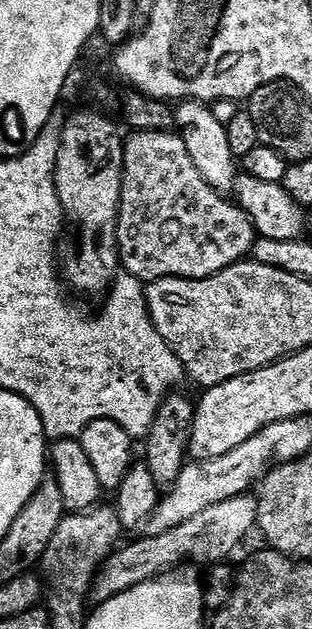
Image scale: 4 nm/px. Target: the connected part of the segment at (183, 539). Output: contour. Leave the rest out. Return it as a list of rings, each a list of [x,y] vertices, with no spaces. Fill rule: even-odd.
[[[246,494],[231,498],[227,502],[219,502],[219,506],[211,506],[211,510],[203,510],[203,514],[195,514],[191,522],[183,522],[179,526],[168,528],[158,536],[145,534],[140,538],[130,539],[133,541],[129,545],[126,543],[118,547],[101,565],[100,572],[94,576],[92,603],[99,605],[107,602],[143,582],[154,580],[156,576],[173,571],[174,568],[186,562],[212,566],[228,561],[229,555],[248,538],[249,531],[257,528],[258,501],[252,500],[251,497],[252,495]],[[141,538],[142,540],[137,540]]]

